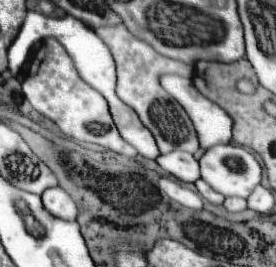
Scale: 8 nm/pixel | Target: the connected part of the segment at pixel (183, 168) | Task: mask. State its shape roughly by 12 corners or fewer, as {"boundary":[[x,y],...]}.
{"boundary":[[184,151],[160,155],[156,163],[172,177],[194,183],[200,165]]}

